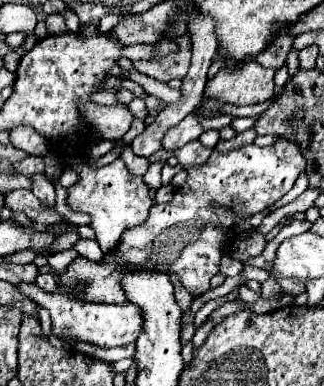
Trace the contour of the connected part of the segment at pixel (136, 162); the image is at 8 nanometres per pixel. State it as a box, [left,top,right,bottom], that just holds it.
[122,147,148,175]

